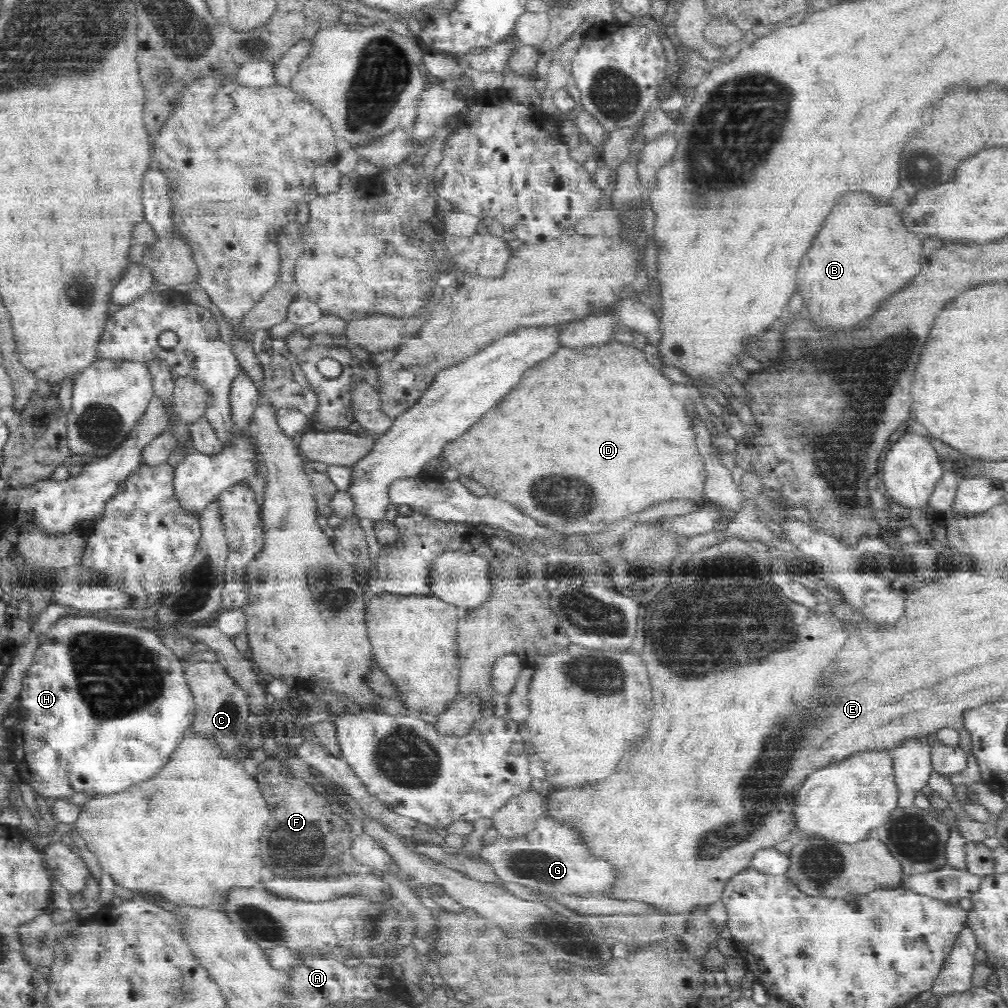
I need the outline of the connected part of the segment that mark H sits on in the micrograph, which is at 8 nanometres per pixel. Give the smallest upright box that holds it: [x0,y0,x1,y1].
[18,617,195,798]

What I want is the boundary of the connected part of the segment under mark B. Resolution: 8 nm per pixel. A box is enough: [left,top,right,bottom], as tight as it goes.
[798,190,922,328]

